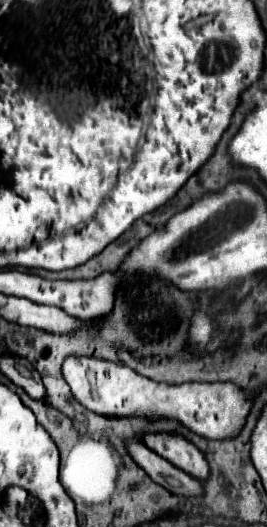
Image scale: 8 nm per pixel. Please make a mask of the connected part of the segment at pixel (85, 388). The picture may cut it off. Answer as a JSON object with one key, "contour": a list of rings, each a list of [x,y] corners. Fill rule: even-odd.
{"contour":[[[66,356],[62,362],[62,376],[70,386],[74,398],[88,410],[102,416],[170,416],[180,420],[192,432],[210,440],[236,436],[250,410],[248,396],[234,384],[224,382],[196,382],[182,386],[168,386],[152,382],[132,368],[96,356]]]}

